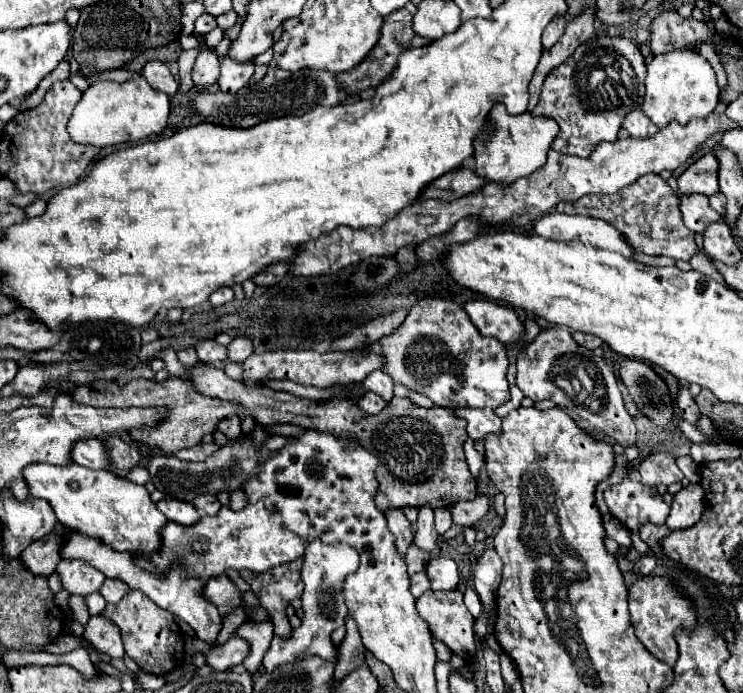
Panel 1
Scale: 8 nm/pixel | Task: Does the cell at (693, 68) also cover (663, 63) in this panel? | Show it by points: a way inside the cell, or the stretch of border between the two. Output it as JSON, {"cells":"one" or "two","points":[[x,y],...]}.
{"cells":"one","points":[[678,64]]}

